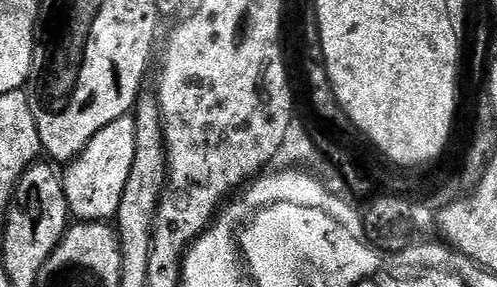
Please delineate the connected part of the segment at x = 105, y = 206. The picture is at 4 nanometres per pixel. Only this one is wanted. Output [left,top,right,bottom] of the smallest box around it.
[63,115,136,221]

